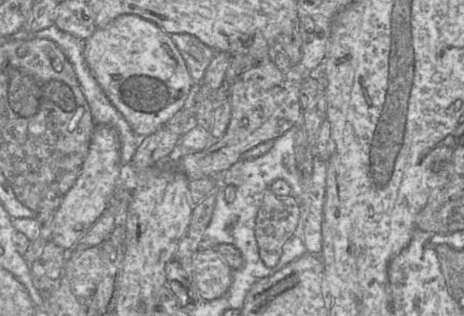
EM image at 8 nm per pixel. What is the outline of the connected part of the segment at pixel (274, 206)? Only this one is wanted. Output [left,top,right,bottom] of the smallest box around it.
[255,189,300,267]

